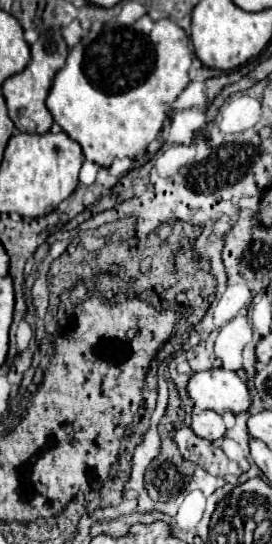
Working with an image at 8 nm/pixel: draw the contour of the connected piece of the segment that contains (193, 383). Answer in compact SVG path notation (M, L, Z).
M207 369L207 371L199 371L189 379L187 385L189 397L195 401L195 409L213 409L217 413L245 413L251 407L251 395L249 389L245 385L245 381L227 369Z

